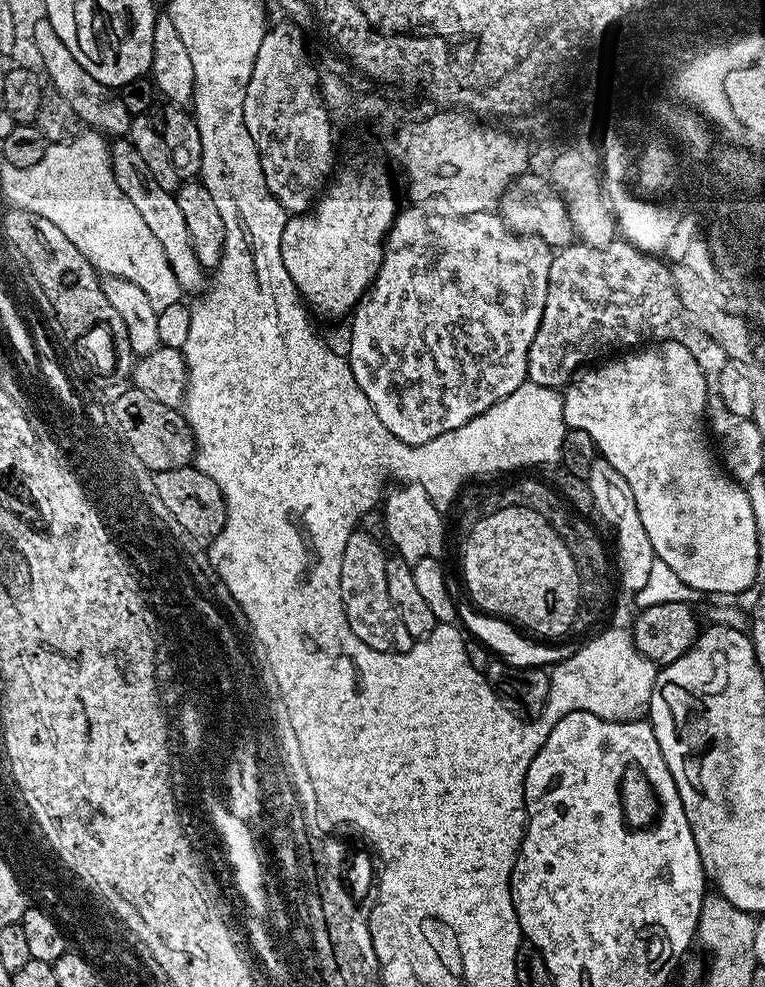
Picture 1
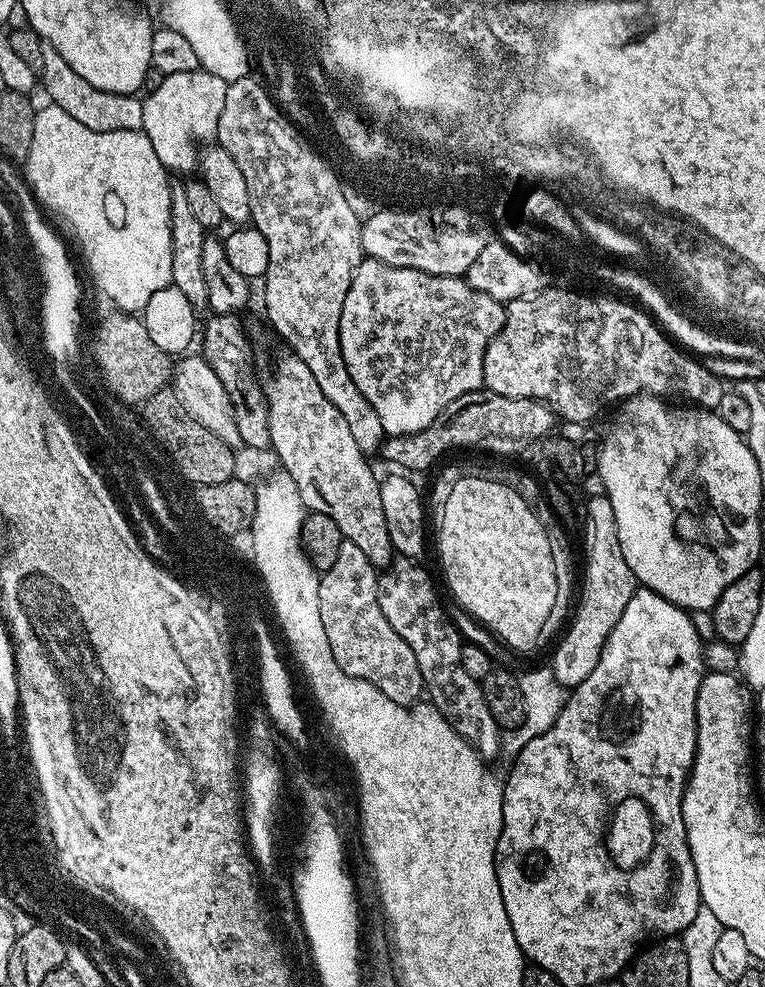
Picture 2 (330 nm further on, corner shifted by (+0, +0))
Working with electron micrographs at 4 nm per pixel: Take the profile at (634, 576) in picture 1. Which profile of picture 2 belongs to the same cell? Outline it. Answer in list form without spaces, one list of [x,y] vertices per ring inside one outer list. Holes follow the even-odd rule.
[[[603,494],[589,495],[586,500],[586,515],[582,529],[584,536],[584,572],[582,568],[582,587],[580,605],[576,608],[576,617],[568,628],[568,633],[560,640],[556,653],[552,656],[550,667],[559,687],[571,690],[590,678],[590,670],[598,666],[598,660],[604,649],[608,635],[622,618],[626,602],[630,602],[638,585],[632,575],[626,558],[622,558],[622,546],[618,546],[618,526],[614,518],[614,506],[610,506],[608,497]]]

